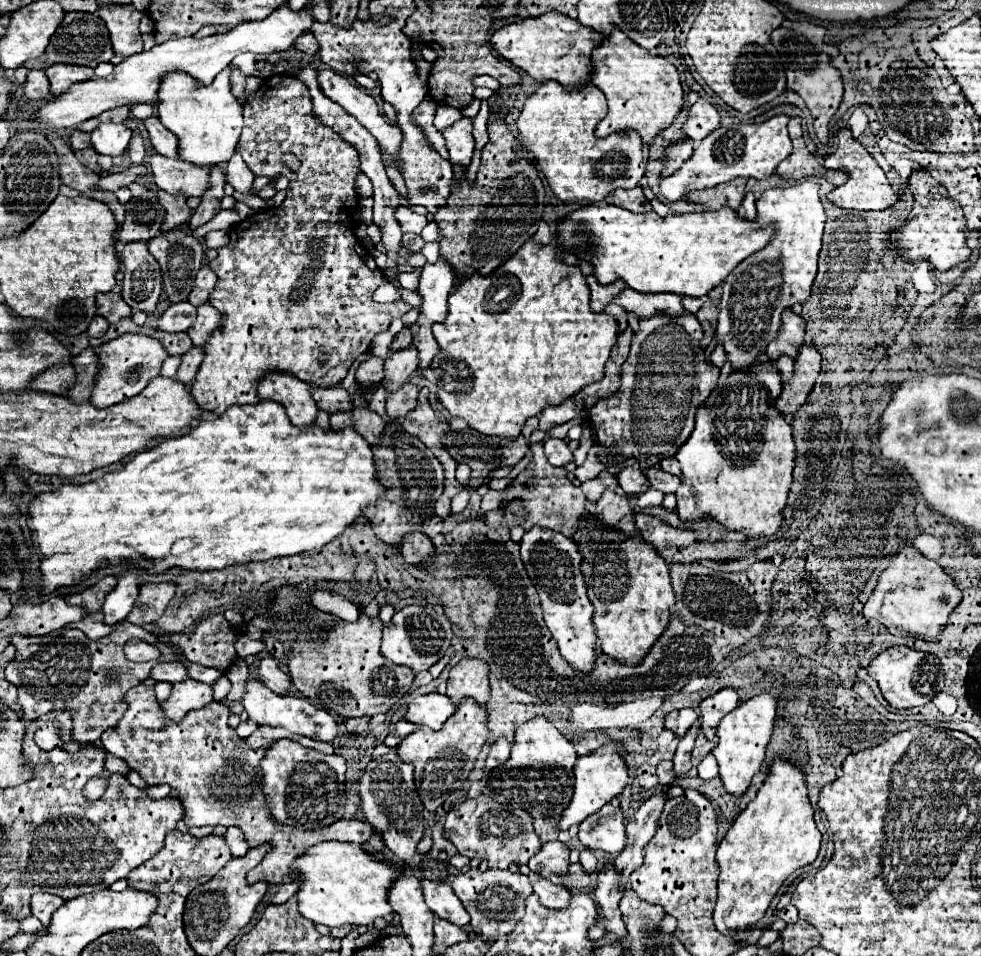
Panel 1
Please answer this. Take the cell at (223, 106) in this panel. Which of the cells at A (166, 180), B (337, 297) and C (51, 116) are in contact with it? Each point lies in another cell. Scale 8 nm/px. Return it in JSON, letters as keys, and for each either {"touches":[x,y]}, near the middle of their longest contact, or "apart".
{"A":{"touches":[193,163]},"B":{"touches":[242,126]},"C":{"touches":[187,76]}}

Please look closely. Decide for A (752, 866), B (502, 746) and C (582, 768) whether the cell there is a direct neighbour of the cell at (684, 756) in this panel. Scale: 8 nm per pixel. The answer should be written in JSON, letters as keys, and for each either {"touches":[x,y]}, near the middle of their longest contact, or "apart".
{"A":"apart","B":"apart","C":"apart"}

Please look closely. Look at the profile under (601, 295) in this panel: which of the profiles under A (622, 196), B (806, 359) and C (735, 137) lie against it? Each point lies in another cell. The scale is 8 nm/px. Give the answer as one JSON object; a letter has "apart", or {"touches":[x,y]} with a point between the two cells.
{"A":"apart","B":"apart","C":"apart"}

